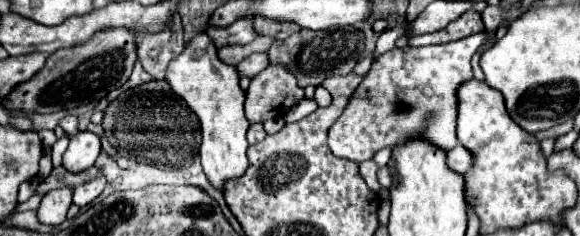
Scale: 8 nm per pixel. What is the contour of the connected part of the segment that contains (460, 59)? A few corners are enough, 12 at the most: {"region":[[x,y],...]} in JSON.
{"region":[[484,34],[378,56],[328,130],[364,162],[458,146],[456,88]]}

